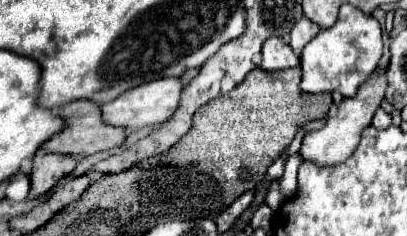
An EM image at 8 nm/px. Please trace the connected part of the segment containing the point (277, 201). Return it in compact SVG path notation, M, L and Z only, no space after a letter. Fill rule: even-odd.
M272 182L270 192L268 192L268 196L266 196L266 204L268 204L272 210L278 210L278 208L282 206L282 202L284 202L284 198L282 198L280 192L278 192L278 182Z

